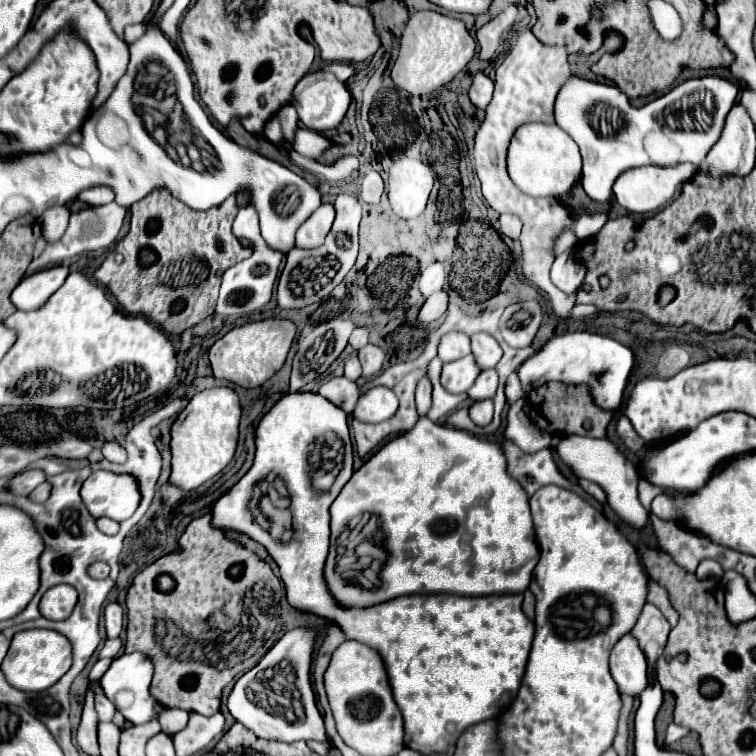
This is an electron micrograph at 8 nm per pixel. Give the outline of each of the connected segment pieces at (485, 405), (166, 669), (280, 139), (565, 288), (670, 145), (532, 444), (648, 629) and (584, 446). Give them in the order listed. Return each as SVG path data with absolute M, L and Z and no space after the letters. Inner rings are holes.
M491 399L477 401L469 408L469 416L477 426L486 426L492 419L494 414L494 404Z
M205 514L191 522L183 536L179 538L177 552L165 554L139 572L133 578L133 584L127 592L127 642L125 652L143 652L151 658L155 666L153 682L151 682L151 696L165 706L181 708L187 712L197 712L203 716L213 716L219 712L221 706L221 692L223 688L237 676L251 670L265 652L279 640L283 634L283 622L279 618L279 600L281 600L281 582L261 558L257 558L247 548L239 546L233 540L211 526L211 516ZM235 564L243 564L243 572L237 578L229 576L229 570ZM167 574L175 580L175 588L171 592L161 592L157 588L157 578ZM195 676L193 688L183 688L183 678Z
M273 117L267 122L267 126L265 126L265 136L267 136L273 144L283 144L283 142L285 142L283 130L281 129L279 120L276 117Z
M567 250L553 262L551 280L565 294L575 294L583 282L583 276L585 276L585 266L583 262L573 260L573 250Z
M573 76L571 82L567 82L561 96L555 100L555 122L577 142L581 150L583 190L593 202L603 204L603 202L609 202L611 186L623 170L629 170L635 166L677 166L683 162L691 162L699 166L705 152L709 152L713 144L719 140L725 116L735 104L737 94L739 94L739 88L733 82L721 76L705 76L697 80L685 80L665 96L641 108L633 108L627 102L625 94L621 94L615 86L601 86L599 82ZM701 91L712 93L714 98L715 112L709 130L703 130L703 132L671 130L663 122L663 110L683 97ZM609 110L613 110L613 118ZM617 118L619 118L619 124L617 124Z
M519 398L513 406L509 406L507 414L507 430L503 436L511 438L515 444L525 453L535 453L543 448L550 447L551 434L545 432L531 420L529 408L523 398Z
M647 602L637 618L637 624L633 626L633 634L639 640L641 650L645 652L649 670L655 670L655 662L661 656L663 646L667 644L669 630L671 626L665 620L665 616L659 612L659 608Z
M579 435L565 436L559 444L559 454L563 458L563 462L567 466L573 468L573 472L579 478L587 478L597 482L599 486L603 486L603 490L607 492L607 502L609 506L617 512L617 516L627 522L631 528L635 530L643 530L647 520L649 520L649 512L641 506L639 498L637 498L637 466L631 464L619 450L615 444L611 444L609 440L595 440L595 438Z

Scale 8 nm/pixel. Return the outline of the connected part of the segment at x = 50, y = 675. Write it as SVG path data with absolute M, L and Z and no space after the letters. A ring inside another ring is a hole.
M23 630L11 640L11 648L3 660L3 674L7 682L25 692L39 692L53 686L71 666L71 644L55 630Z

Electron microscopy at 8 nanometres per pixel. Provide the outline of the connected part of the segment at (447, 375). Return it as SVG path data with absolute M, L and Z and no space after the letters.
M469 354L467 358L443 364L441 370L441 386L451 394L461 394L471 388L475 378L479 376L479 366L475 366L475 358Z

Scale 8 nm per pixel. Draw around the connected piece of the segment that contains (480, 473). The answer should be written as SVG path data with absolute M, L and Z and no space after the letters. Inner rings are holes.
M425 416L419 418L413 430L389 440L353 472L351 480L331 504L330 531L325 578L331 592L343 606L373 606L405 594L523 594L539 560L529 496L523 494L523 488L507 474L501 444L475 438L465 430L439 426ZM349 520L357 522L355 526L363 526L361 532L355 532L355 536L349 536ZM355 538L367 540L367 548L377 548L379 556L365 558L367 564L361 566L363 558L357 556L359 540Z

